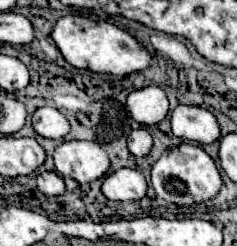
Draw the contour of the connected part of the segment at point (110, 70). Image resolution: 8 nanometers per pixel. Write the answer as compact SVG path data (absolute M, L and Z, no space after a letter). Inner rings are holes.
M62 16L54 28L52 28L52 40L56 42L60 54L66 62L70 62L74 68L86 68L92 72L104 72L104 74L130 74L148 68L154 58L134 40L128 32L116 28L110 22L94 22L84 16Z

